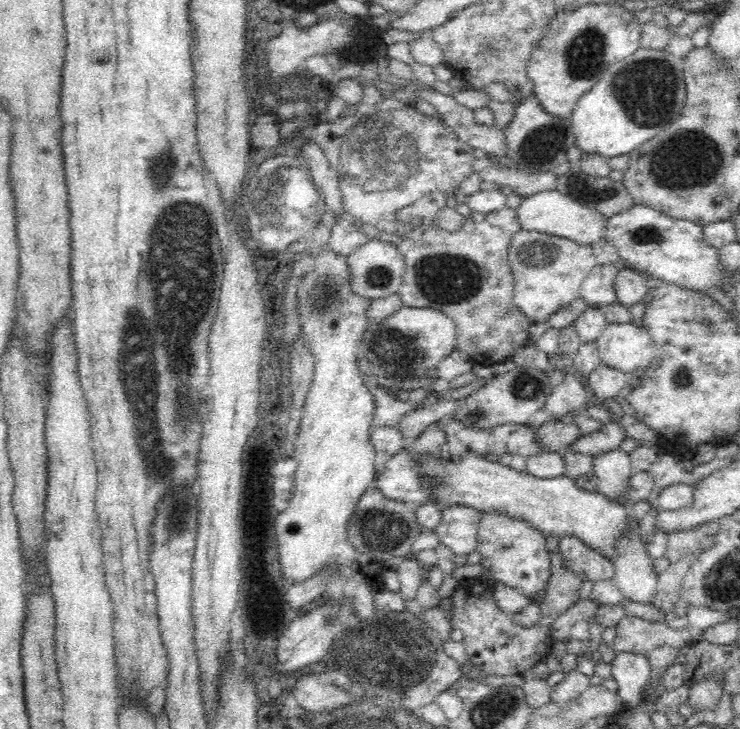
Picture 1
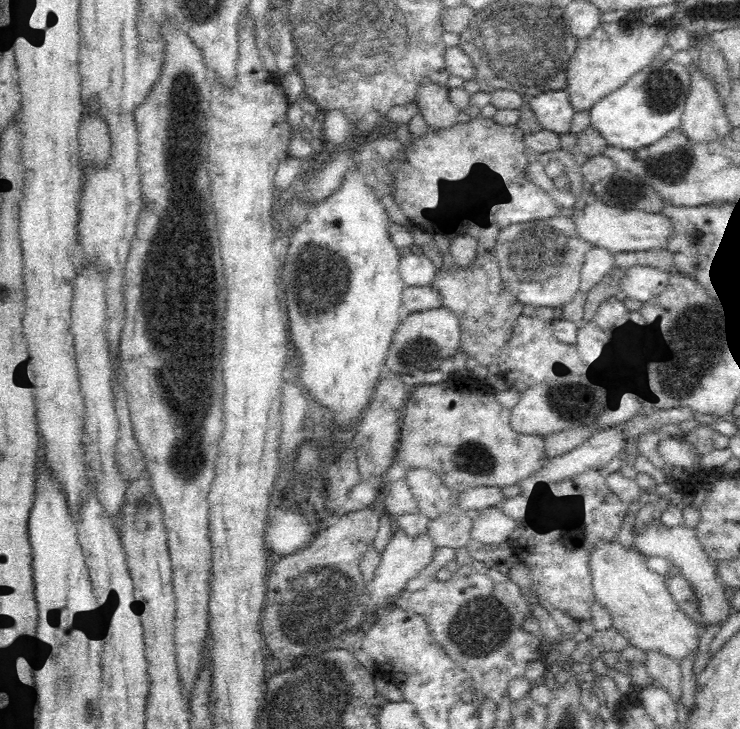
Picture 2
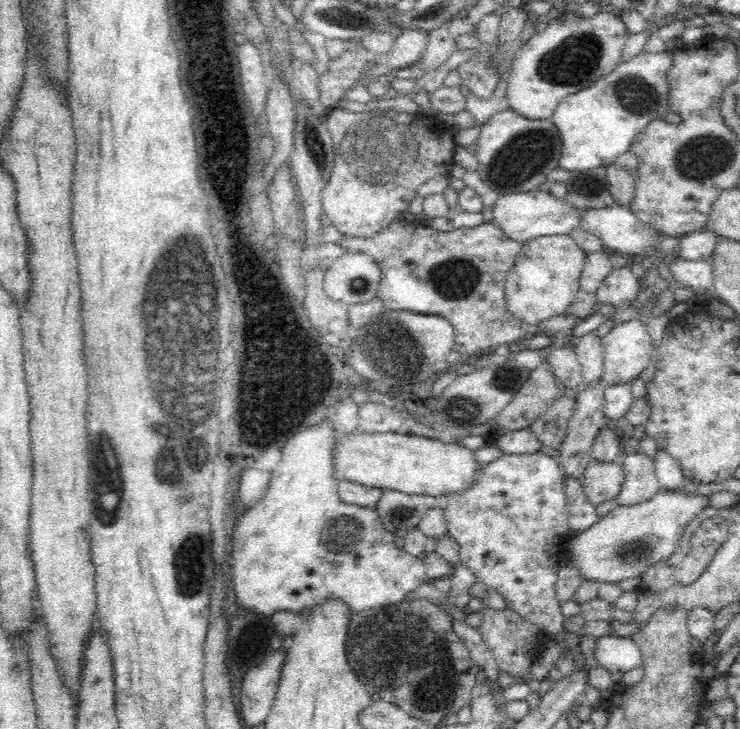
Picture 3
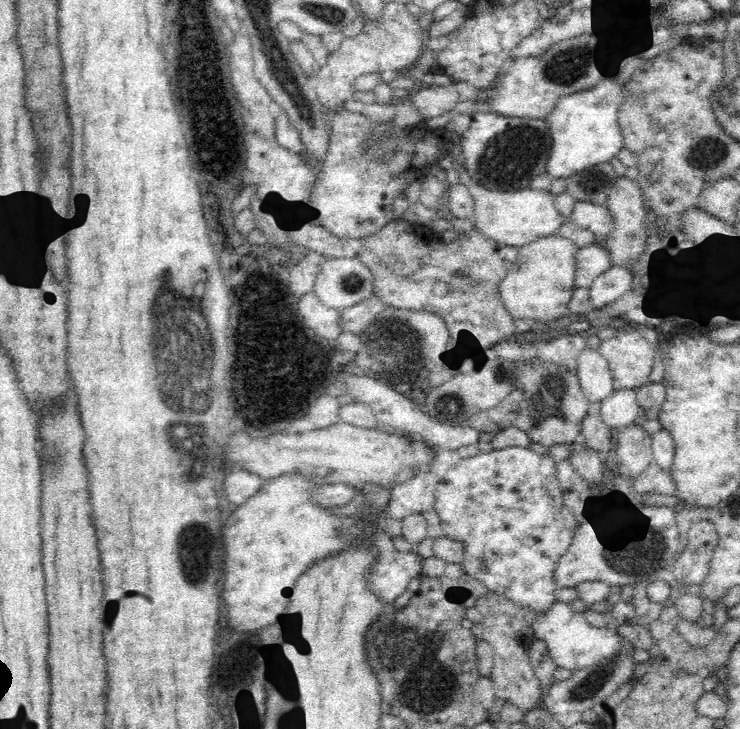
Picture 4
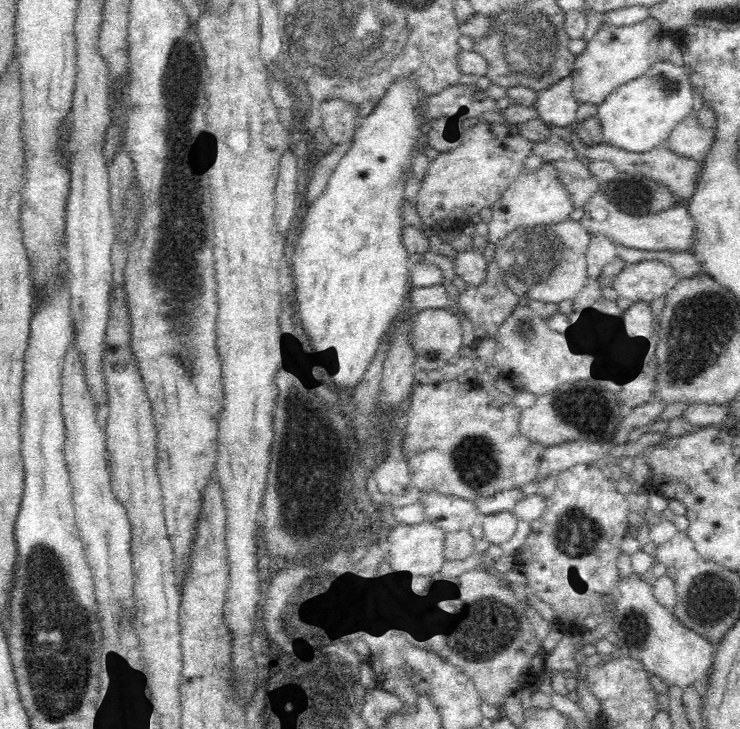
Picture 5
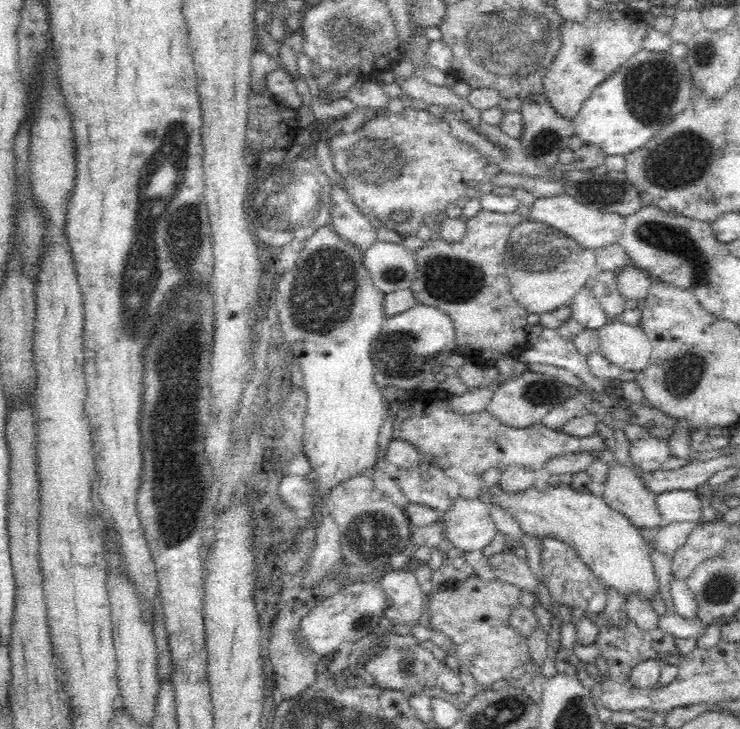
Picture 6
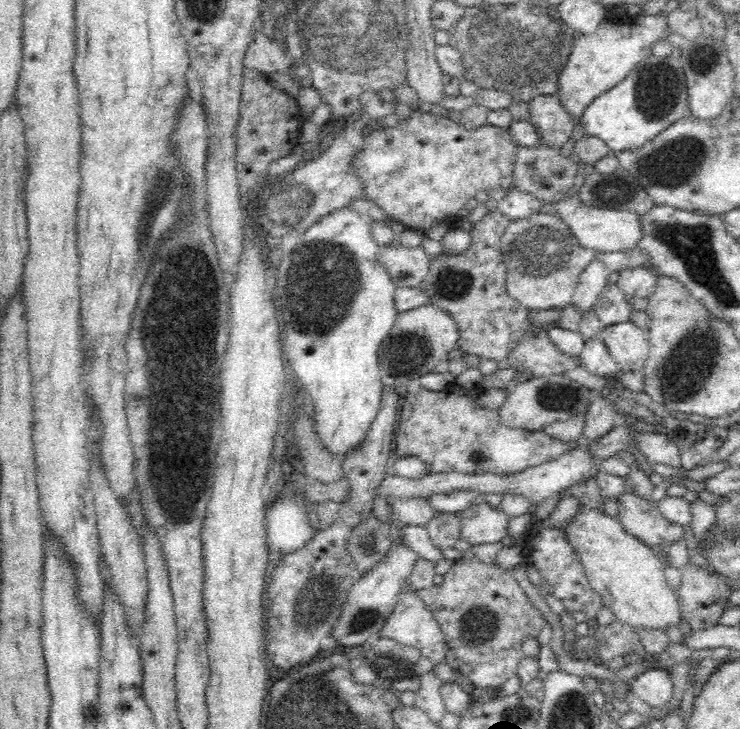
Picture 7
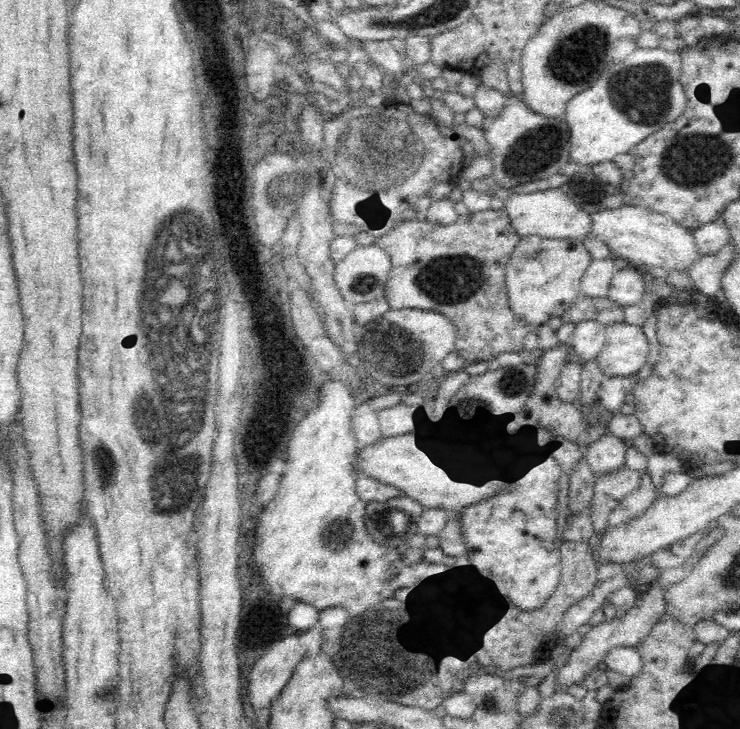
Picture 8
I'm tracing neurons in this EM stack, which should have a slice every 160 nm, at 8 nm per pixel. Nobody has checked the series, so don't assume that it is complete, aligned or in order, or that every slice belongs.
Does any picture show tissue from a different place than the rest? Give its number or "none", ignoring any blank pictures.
none

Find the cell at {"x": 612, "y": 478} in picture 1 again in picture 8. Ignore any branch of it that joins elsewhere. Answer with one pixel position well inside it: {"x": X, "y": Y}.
{"x": 607, "y": 456}

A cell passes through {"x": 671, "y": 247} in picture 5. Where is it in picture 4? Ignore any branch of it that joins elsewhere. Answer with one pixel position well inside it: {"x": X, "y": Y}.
{"x": 515, "y": 218}

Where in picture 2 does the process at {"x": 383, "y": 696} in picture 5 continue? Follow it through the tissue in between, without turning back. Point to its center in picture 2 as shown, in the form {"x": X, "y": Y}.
{"x": 401, "y": 719}

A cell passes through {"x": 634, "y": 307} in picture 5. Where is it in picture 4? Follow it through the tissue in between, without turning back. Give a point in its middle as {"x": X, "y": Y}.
{"x": 631, "y": 356}

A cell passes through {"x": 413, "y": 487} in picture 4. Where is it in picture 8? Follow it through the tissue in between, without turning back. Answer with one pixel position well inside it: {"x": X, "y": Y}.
{"x": 389, "y": 523}

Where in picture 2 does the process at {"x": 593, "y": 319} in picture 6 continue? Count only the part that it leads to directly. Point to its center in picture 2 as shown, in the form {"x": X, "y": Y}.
{"x": 597, "y": 263}

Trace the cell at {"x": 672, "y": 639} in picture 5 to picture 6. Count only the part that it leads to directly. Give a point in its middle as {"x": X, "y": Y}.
{"x": 613, "y": 549}

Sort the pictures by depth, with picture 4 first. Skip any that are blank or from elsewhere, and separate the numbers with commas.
4, 3, 8, 1, 6, 7, 2, 5

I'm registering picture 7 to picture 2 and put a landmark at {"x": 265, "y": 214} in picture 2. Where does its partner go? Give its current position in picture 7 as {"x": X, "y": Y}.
{"x": 265, "y": 214}

